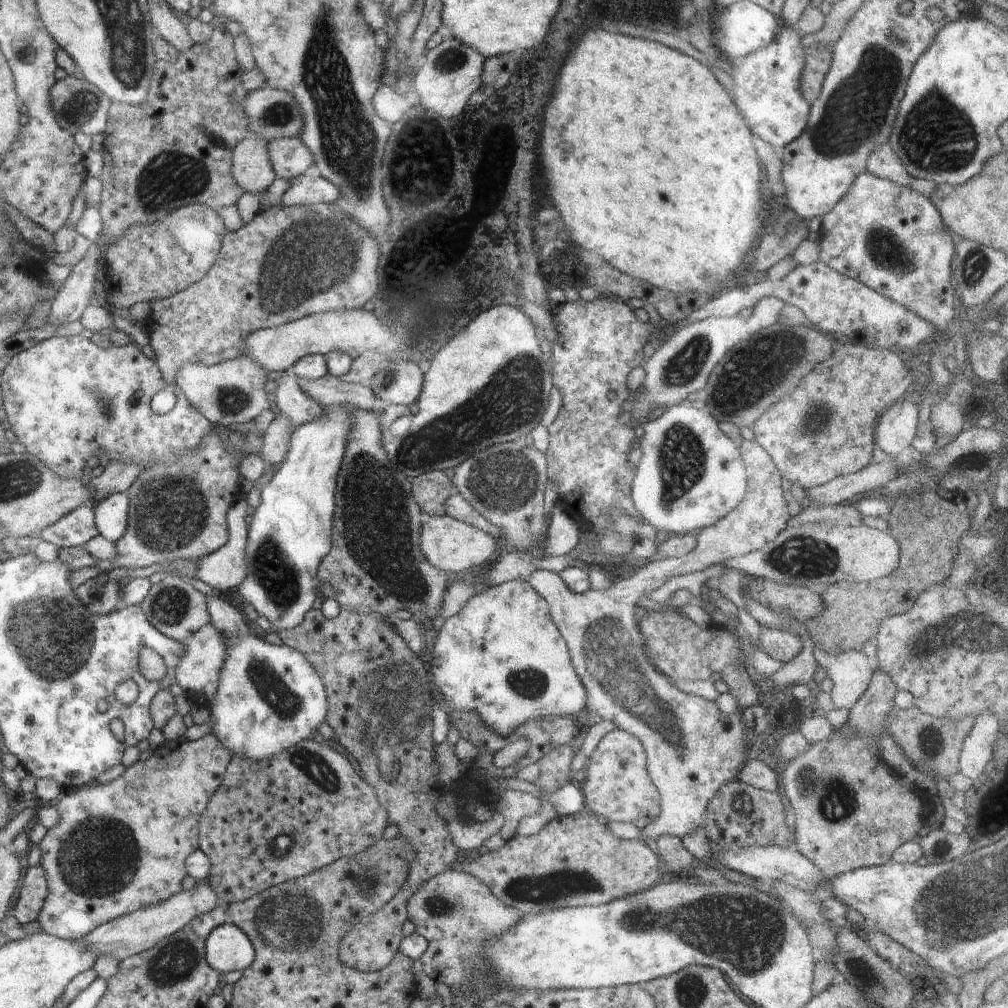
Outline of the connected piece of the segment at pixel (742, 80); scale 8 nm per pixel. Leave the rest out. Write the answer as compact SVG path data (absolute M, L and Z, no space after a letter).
M781 25L780 32L766 48L733 61L731 70L736 98L734 102L746 118L747 125L764 142L779 151L800 136L809 119L810 103L804 100L799 89L804 62L801 38L796 26Z

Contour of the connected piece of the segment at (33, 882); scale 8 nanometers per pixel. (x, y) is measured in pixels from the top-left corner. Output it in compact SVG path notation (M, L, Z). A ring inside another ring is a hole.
M28 867L22 874L22 882L18 888L12 914L20 924L34 922L39 918L39 912L46 902L48 885L44 869Z

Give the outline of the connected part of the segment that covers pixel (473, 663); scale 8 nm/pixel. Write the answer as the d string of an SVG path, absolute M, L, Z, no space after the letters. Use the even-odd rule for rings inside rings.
M514 579L478 591L437 629L439 634L426 664L434 687L449 704L448 712L471 714L495 734L509 737L529 720L570 716L585 707L586 691L572 666L566 641L550 618L548 603L528 581Z

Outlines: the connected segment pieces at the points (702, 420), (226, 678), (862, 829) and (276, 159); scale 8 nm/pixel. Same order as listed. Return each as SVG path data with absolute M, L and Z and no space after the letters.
M700 403L672 405L641 428L644 434L637 441L641 456L638 466L634 467L631 499L639 516L657 531L676 535L697 532L712 526L742 502L747 472L739 443L720 431L717 420Z
M218 595L215 598L207 598L207 609L211 618L212 624L221 632L221 635L225 639L225 652L226 656L223 660L223 667L219 670L219 681L217 684L217 691L209 704L211 714L211 732L219 741L220 744L228 749L232 756L236 755L248 760L264 760L268 756L276 756L280 754L282 750L288 750L290 746L298 744L300 740L306 740L306 738L312 738L312 732L318 730L318 726L322 722L326 721L324 718L327 716L328 701L325 691L325 684L317 673L317 670L310 664L310 661L296 649L290 648L286 645L272 645L265 642L260 637L257 637L254 633L250 632L246 622L244 622L244 614L241 609L236 609L236 606L232 606L230 602L221 600Z
M874 666L866 692L849 710L848 723L858 727L856 737L850 738L840 733L837 735L832 733L825 741L809 745L804 754L786 763L786 768L782 772L784 794L796 816L796 838L792 845L800 854L813 861L817 870L821 872L821 875L823 874L828 886L838 875L862 867L884 865L892 861L891 856L894 851L905 842L914 840L914 835L918 834L924 822L928 820L929 814L926 812L931 810L930 794L920 792L916 788L914 792L902 788L898 780L892 780L892 774L890 774L893 771L892 768L888 768L888 763L883 762L882 757L880 755L878 757L876 751L878 736L885 729L887 730L887 718L895 706L893 698L897 691L897 685L894 684L890 675Z
M284 137L267 142L267 153L276 178L298 176L312 166L314 159L298 137Z

